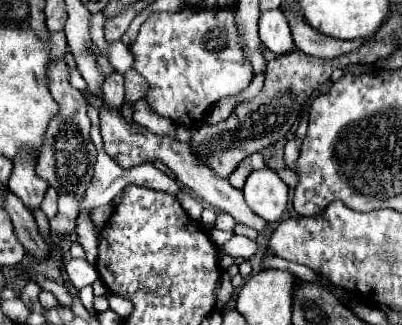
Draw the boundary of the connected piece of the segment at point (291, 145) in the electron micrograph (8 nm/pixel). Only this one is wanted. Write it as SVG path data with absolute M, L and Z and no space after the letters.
M299 139L287 141L287 145L285 145L285 165L289 169L295 169L297 159L299 159L299 149L301 149L301 141Z

